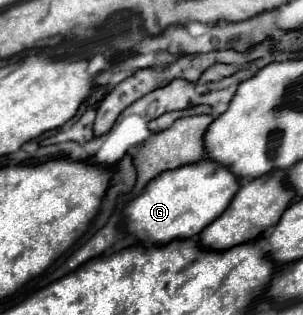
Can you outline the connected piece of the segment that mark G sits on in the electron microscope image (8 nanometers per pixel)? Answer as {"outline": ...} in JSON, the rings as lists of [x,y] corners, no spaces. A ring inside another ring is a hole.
{"outline":[[[204,159],[192,163],[192,167],[178,167],[176,171],[164,171],[144,187],[122,211],[122,225],[142,245],[166,245],[176,239],[194,239],[228,203],[238,191],[238,179],[224,167]]]}

